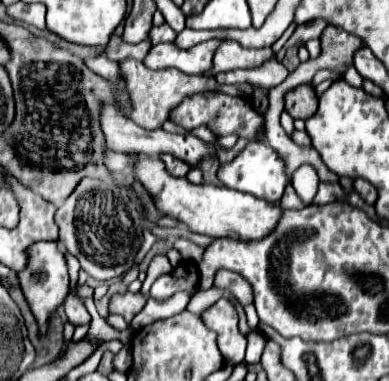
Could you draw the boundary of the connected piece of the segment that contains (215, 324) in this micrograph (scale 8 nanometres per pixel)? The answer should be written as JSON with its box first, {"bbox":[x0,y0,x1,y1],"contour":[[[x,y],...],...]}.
{"bbox":[201,298,247,364],"contour":[[[227,298],[215,302],[207,312],[201,314],[205,326],[217,332],[217,344],[223,358],[229,364],[241,364],[245,358],[247,336],[243,336],[237,328],[237,312]]]}

